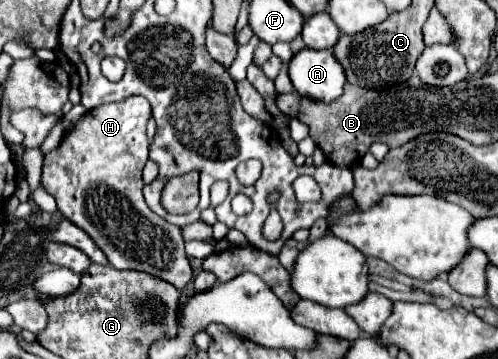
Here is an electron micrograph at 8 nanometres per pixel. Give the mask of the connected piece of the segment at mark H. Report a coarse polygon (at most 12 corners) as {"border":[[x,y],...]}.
{"border":[[150,104],[88,110],[42,184],[114,268],[182,290],[182,228],[142,196]]}

